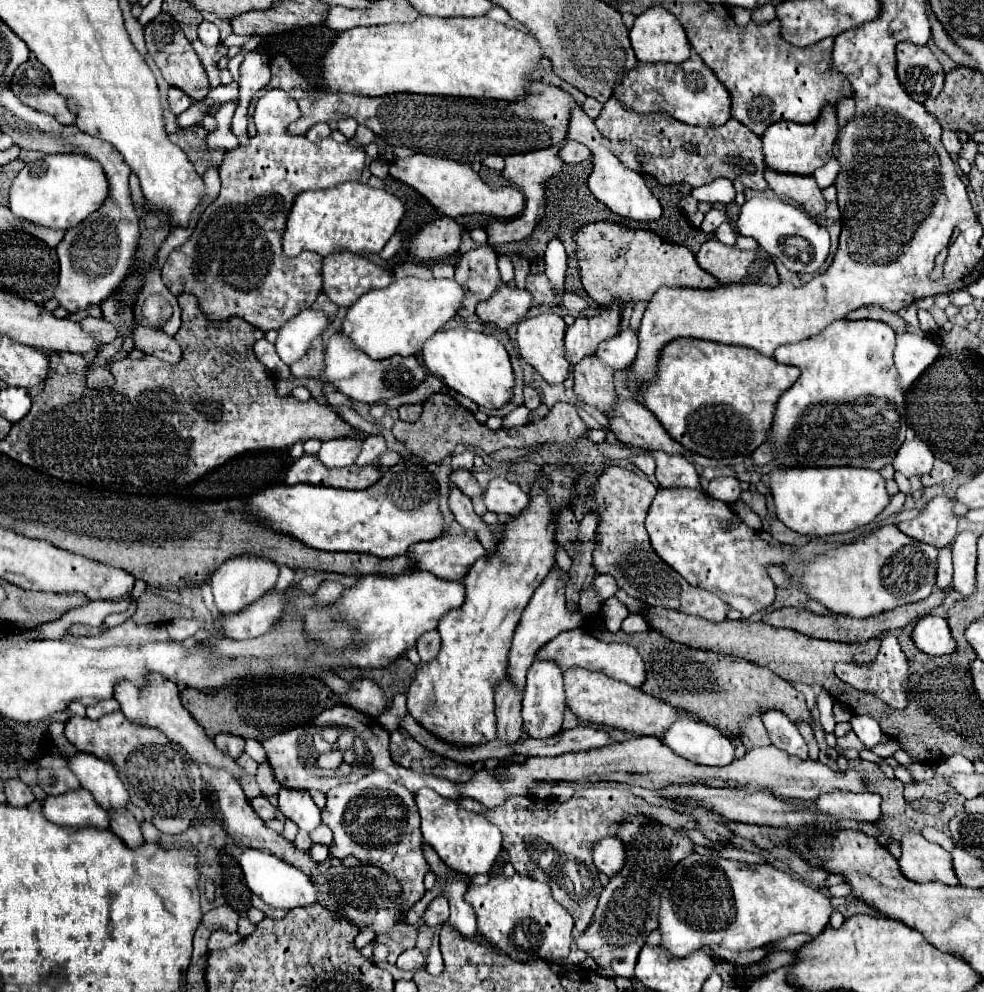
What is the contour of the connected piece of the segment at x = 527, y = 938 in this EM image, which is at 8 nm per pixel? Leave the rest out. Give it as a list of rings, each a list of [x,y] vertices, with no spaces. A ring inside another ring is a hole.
[[[496,875],[486,885],[468,885],[464,901],[474,909],[478,921],[478,935],[494,945],[498,953],[506,953],[512,961],[530,961],[530,959],[566,959],[572,945],[572,917],[564,907],[560,907],[546,883],[538,883],[526,875]],[[514,931],[522,931],[522,949],[512,943]]]

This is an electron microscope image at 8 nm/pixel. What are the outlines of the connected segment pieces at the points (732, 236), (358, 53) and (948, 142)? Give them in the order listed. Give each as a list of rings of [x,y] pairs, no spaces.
[[[722,223],[718,227],[718,231],[716,231],[716,239],[722,241],[724,245],[734,245],[736,243],[736,233],[734,233],[732,225],[730,223]]]
[[[420,17],[416,23],[390,23],[378,27],[356,27],[342,31],[322,59],[324,81],[318,87],[356,89],[352,79],[360,79],[360,95],[384,97],[392,93],[422,93],[422,95],[454,95],[474,99],[522,99],[528,73],[542,59],[540,43],[532,35],[510,29],[488,17]]]
[[[944,131],[942,133],[942,143],[944,143],[944,147],[946,147],[948,153],[954,153],[954,155],[960,153],[962,145],[960,145],[960,141],[958,141],[958,137],[956,137],[954,131]]]

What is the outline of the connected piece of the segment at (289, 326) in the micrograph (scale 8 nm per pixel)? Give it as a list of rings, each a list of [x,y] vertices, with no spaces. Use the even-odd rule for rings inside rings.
[[[302,311],[300,315],[296,315],[296,319],[288,321],[278,335],[276,341],[276,351],[280,355],[280,359],[284,363],[292,363],[298,361],[306,349],[310,347],[310,343],[324,333],[324,329],[328,327],[328,317],[322,311]]]

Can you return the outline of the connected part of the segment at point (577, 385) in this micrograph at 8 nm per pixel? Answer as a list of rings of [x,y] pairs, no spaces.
[[[596,353],[588,355],[588,359],[582,359],[574,367],[574,392],[580,401],[608,414],[616,401],[612,375],[612,369],[606,367]]]

